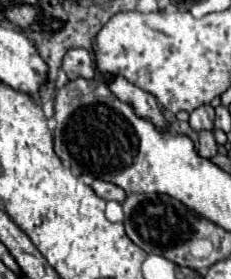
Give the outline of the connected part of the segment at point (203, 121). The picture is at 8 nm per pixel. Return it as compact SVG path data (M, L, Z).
M207 103L207 105L201 105L197 107L193 113L191 113L191 127L195 131L201 131L201 129L213 129L213 119L215 119L215 111L213 107Z

